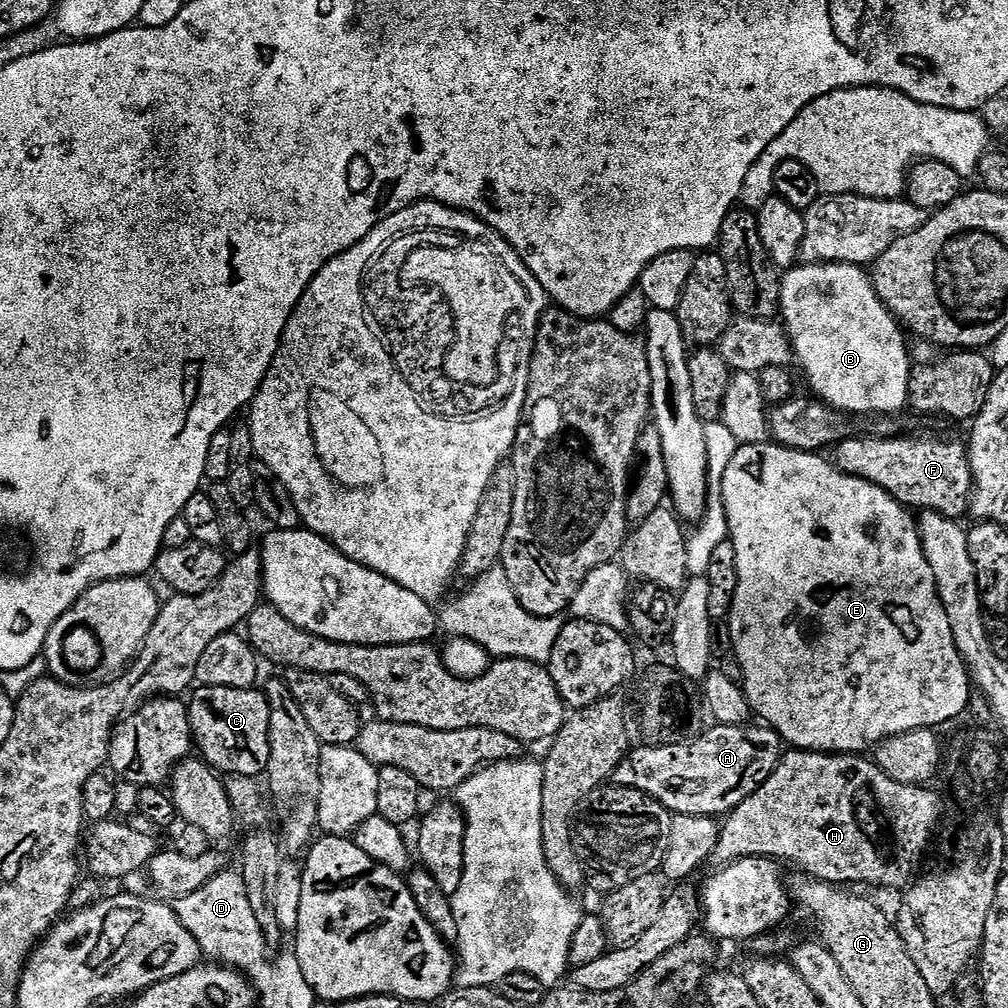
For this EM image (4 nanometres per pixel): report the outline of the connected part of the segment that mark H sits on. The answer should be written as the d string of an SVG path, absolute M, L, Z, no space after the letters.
M785 751L781 755L776 769L766 777L764 784L757 792L752 792L732 813L728 816L728 821L719 829L719 851L725 852L728 858L766 856L775 858L777 861L793 860L796 864L801 864L804 868L809 868L811 875L822 880L830 881L833 884L841 884L843 886L858 886L854 884L863 884L870 886L874 880L884 880L884 876L880 876L880 872L884 872L884 864L880 864L880 860L876 860L876 854L879 847L869 836L865 829L856 832L856 824L852 824L852 804L848 804L848 780L844 780L844 764L836 764L836 760L820 760L820 752L816 756L789 756Z

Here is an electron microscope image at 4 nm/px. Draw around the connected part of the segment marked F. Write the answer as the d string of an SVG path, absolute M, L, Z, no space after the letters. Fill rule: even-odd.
M852 434L835 445L834 460L845 470L878 468L884 478L884 489L912 510L940 512L953 518L967 513L972 499L972 464L968 461L968 450L956 440L943 440L940 436L857 436Z

